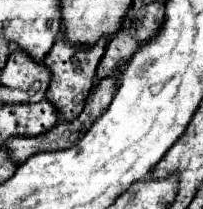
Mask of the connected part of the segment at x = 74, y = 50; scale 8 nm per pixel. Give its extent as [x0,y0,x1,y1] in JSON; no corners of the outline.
[44,37,108,119]

